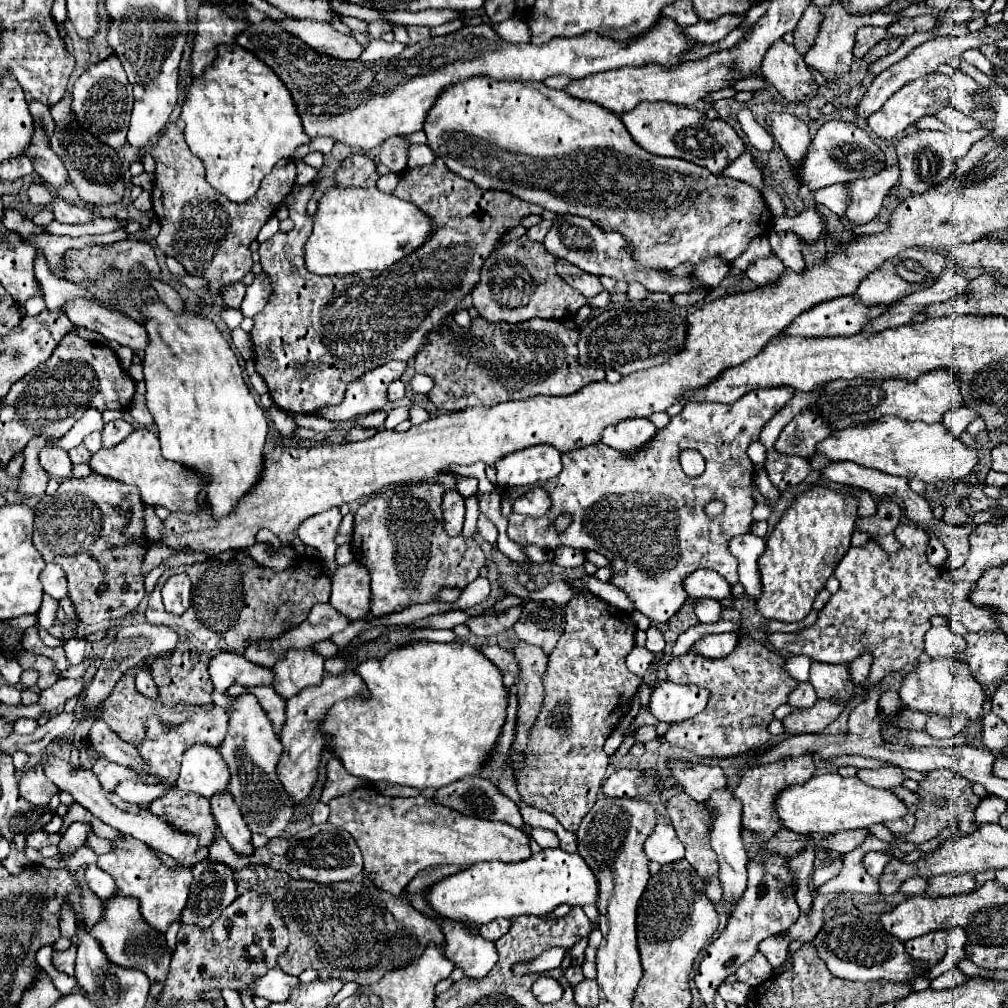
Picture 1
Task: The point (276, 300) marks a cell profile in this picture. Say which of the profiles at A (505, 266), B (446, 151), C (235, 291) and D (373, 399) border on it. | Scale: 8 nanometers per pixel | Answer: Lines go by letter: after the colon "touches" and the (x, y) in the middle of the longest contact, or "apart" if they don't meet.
A: touches (482, 265)
B: touches (485, 188)
C: apart
D: touches (365, 372)

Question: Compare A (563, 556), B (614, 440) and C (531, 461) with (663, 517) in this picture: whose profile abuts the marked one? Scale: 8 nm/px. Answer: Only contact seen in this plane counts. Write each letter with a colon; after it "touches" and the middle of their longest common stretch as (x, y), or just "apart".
A: touches (568, 546)
B: touches (623, 452)
C: touches (556, 475)

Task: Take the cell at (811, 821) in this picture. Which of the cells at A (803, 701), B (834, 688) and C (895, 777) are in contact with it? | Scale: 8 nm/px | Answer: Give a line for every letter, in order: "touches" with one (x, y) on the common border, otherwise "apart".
A: apart
B: apart
C: touches (869, 784)

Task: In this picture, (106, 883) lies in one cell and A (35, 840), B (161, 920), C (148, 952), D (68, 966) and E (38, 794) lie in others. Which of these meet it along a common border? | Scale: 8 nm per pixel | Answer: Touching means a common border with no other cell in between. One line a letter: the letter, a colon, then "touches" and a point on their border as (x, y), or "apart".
A: apart
B: touches (108, 874)
C: touches (110, 896)
D: apart
E: apart

